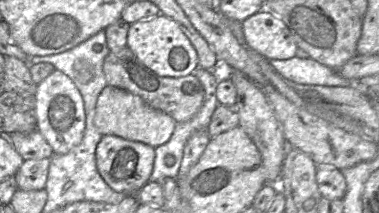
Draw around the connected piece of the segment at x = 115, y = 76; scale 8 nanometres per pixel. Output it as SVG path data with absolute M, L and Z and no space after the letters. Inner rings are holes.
M127 46L109 51L103 62L103 72L107 85L136 94L150 107L171 116L176 123L193 118L204 101L204 88L194 73L181 77L160 76L145 66Z

